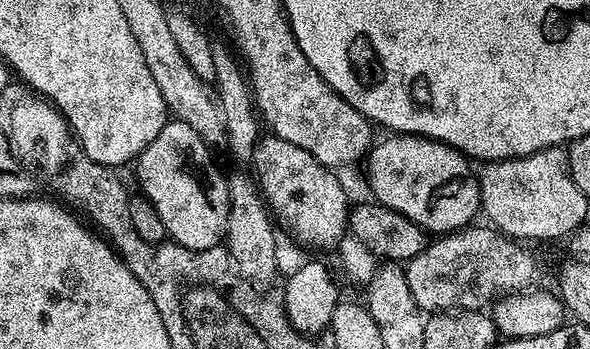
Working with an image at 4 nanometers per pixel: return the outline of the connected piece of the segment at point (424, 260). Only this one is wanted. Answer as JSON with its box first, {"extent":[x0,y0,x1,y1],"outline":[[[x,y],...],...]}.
{"extent":[404,223,537,314],"outline":[[[474,223],[455,233],[430,240],[415,259],[404,266],[407,286],[422,314],[452,314],[492,306],[510,293],[532,290],[537,281],[537,261],[524,244],[510,239],[492,227]]]}

